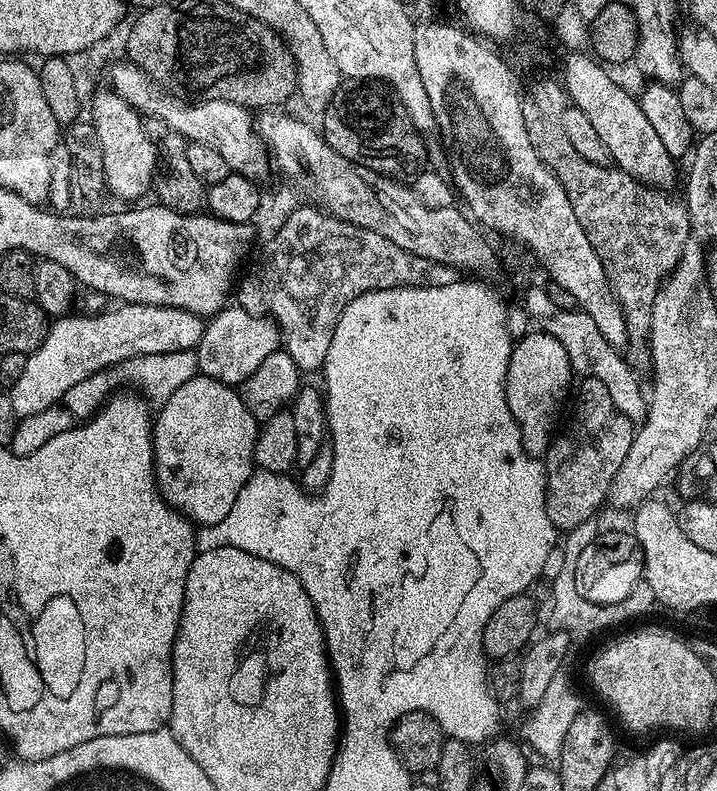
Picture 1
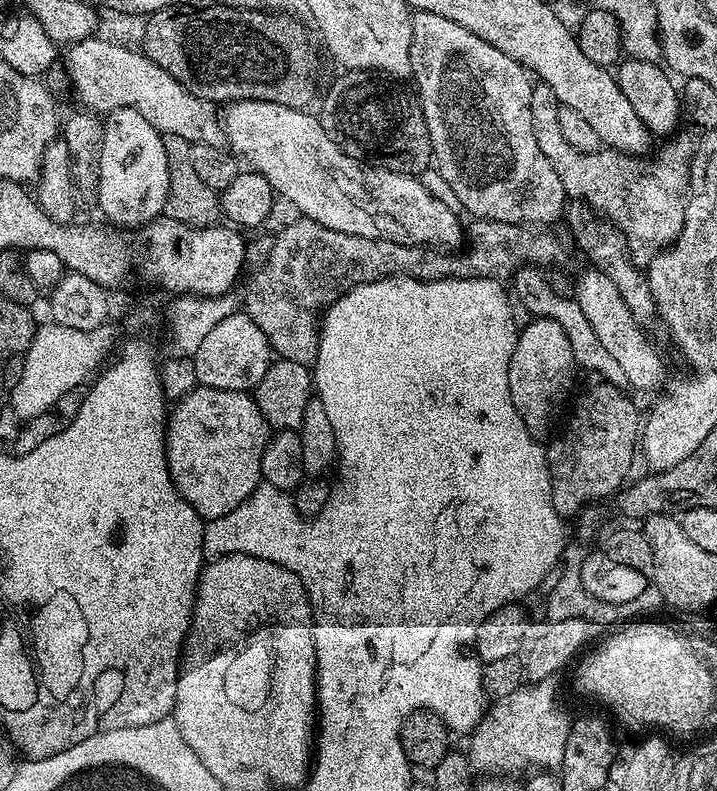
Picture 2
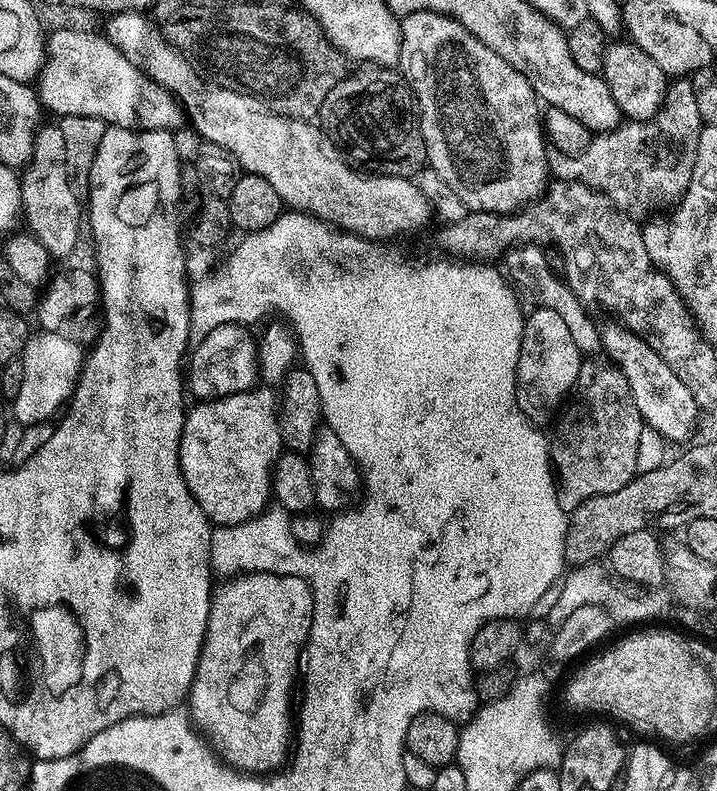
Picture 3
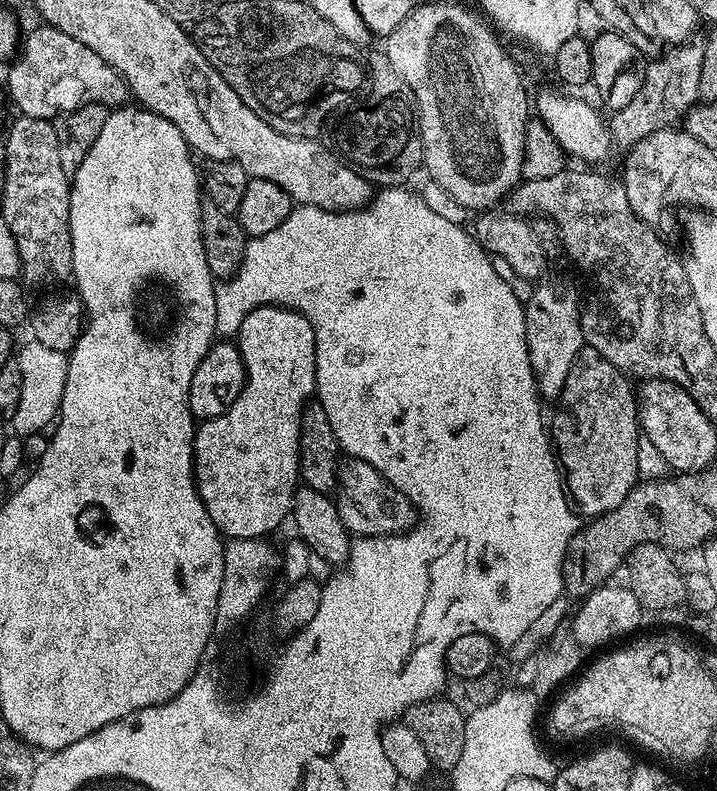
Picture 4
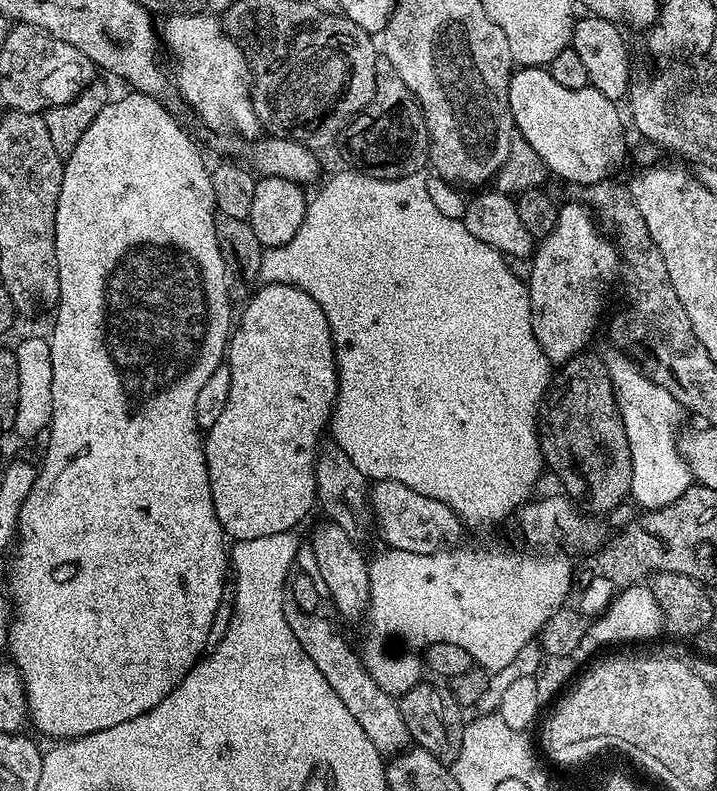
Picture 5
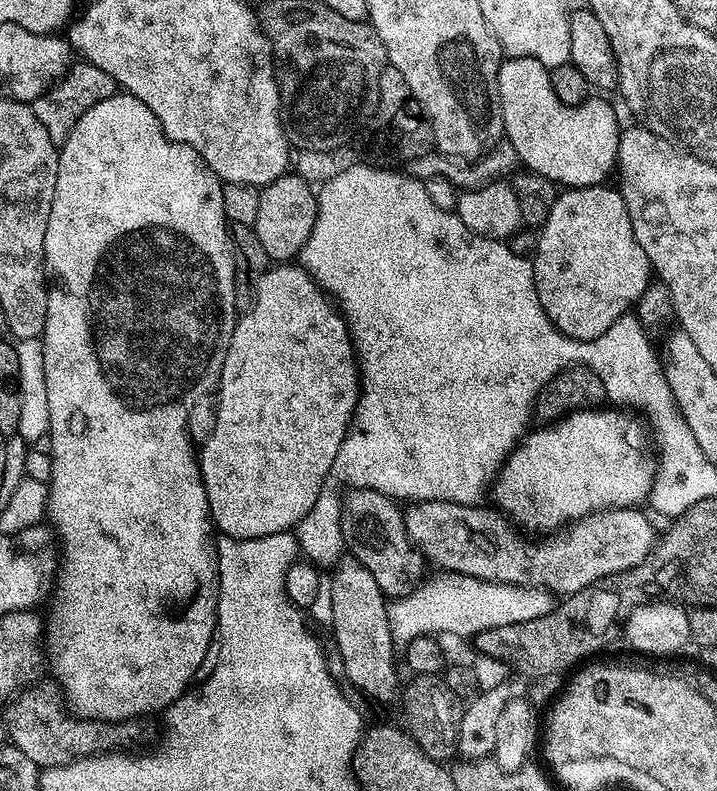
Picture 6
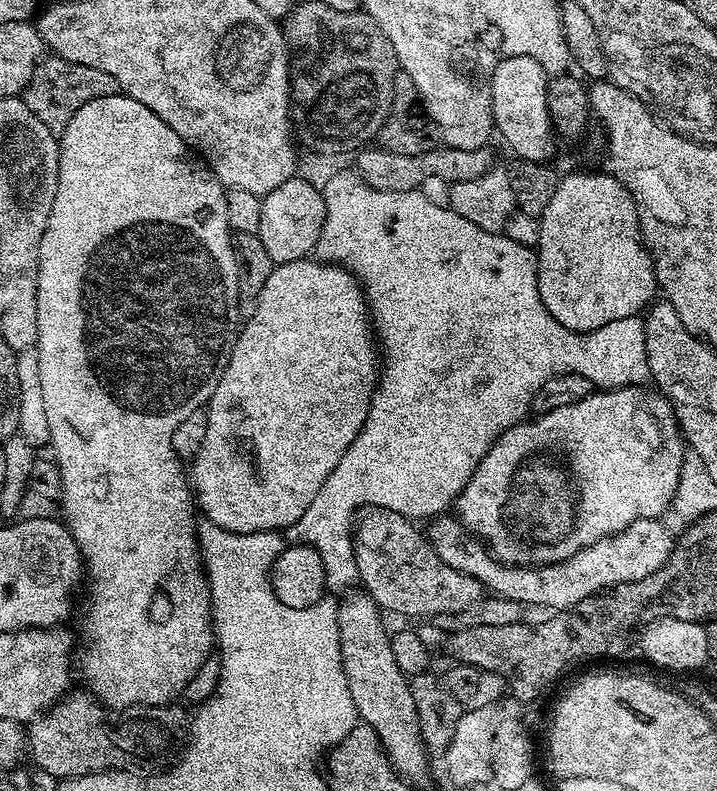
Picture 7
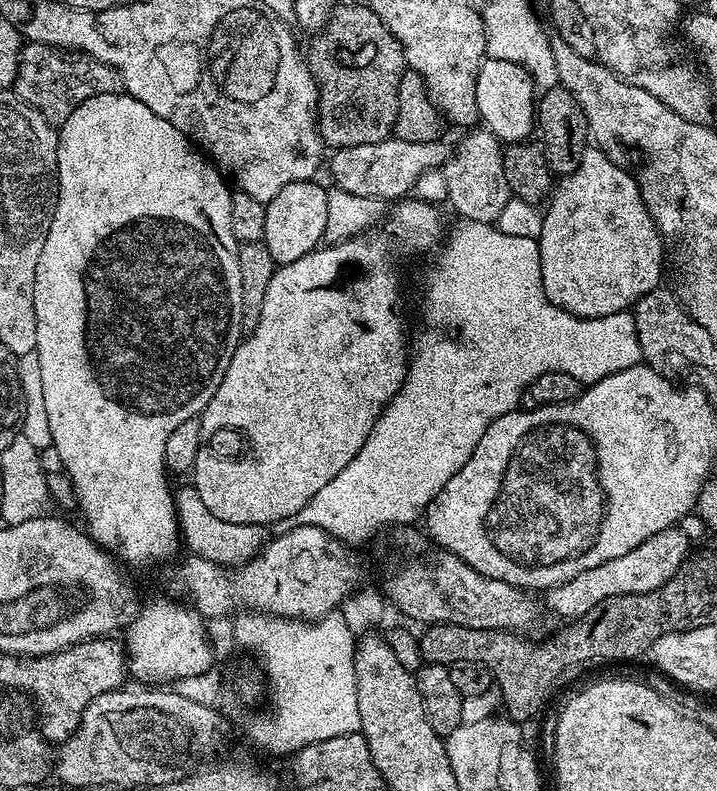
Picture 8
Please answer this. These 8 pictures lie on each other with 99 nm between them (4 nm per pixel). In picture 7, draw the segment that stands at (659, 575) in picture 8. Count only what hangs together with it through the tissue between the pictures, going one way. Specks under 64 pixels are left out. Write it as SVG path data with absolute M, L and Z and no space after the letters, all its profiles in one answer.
M450 514L439 515L429 523L428 539L448 566L473 577L497 597L513 600L521 606L537 604L540 608L552 608L548 610L572 610L575 609L575 604L580 604L591 596L599 597L605 590L616 588L619 584L650 578L650 574L658 571L666 558L670 558L674 543L674 532L672 536L664 522L660 518L635 520L617 536L602 538L562 562L540 567L501 563L478 536L469 534L459 519Z

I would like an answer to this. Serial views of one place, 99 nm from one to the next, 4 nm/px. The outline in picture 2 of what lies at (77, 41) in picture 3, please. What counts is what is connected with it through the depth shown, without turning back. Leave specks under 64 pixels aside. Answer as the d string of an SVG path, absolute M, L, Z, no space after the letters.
M89 38L80 40L67 49L68 52L68 80L81 100L83 107L89 112L107 114L116 108L133 108L150 122L150 126L157 128L164 136L181 136L189 144L205 144L215 148L225 147L226 137L221 113L217 105L211 100L204 100L178 83L173 76L166 74L143 51L123 48L120 44L111 44L108 40Z

